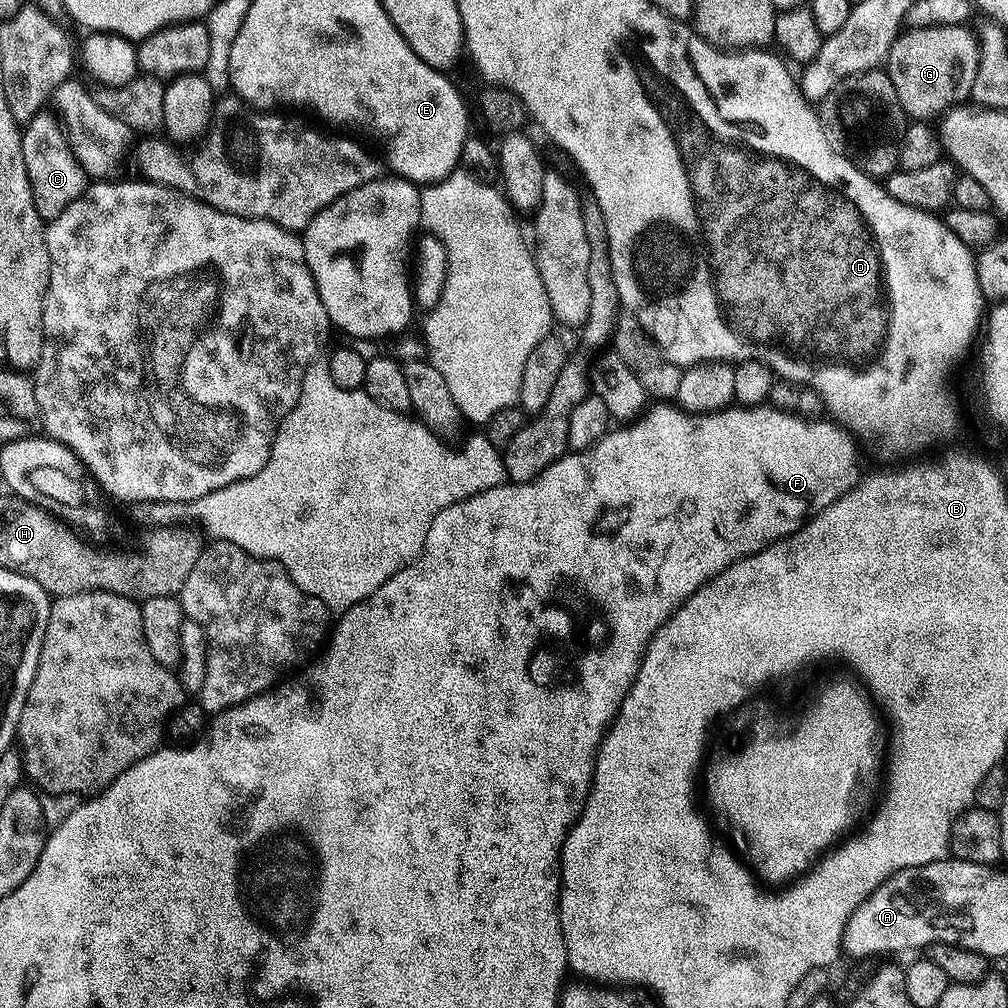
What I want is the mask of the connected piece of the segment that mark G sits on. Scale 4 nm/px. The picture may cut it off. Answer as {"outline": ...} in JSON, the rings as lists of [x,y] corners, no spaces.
{"outline":[[[958,24],[908,28],[890,46],[886,74],[894,86],[895,103],[912,122],[932,122],[957,103],[960,87],[971,85],[976,73],[978,40]]]}

